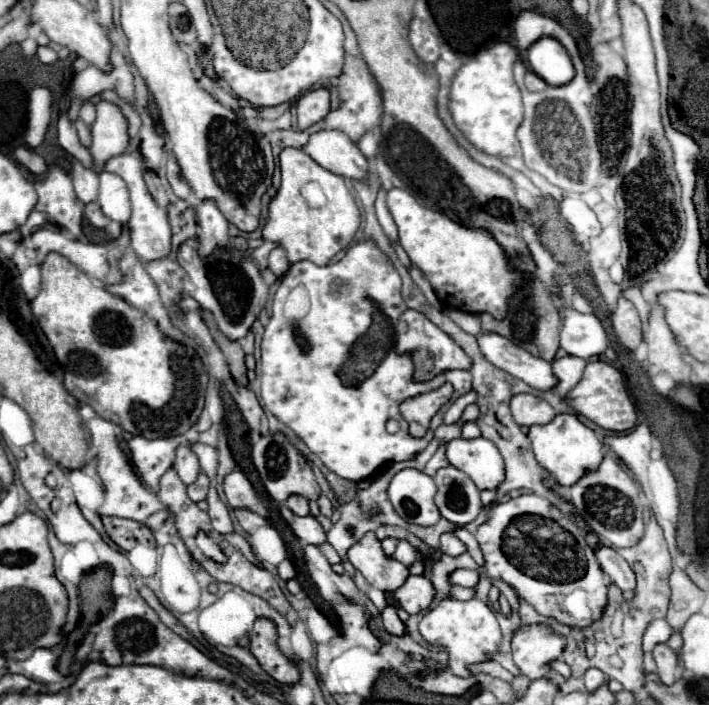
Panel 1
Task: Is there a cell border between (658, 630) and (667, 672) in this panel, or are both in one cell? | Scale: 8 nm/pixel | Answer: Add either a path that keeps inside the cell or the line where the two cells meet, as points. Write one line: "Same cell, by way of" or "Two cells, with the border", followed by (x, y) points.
Two cells, with the border (655, 671), (654, 657), (652, 654), (653, 649), (658, 644), (667, 644)

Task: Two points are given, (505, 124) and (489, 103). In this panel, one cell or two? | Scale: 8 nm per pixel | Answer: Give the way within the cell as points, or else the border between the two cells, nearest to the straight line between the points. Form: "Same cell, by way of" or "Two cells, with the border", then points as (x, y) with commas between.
Same cell, by way of (495, 113)

